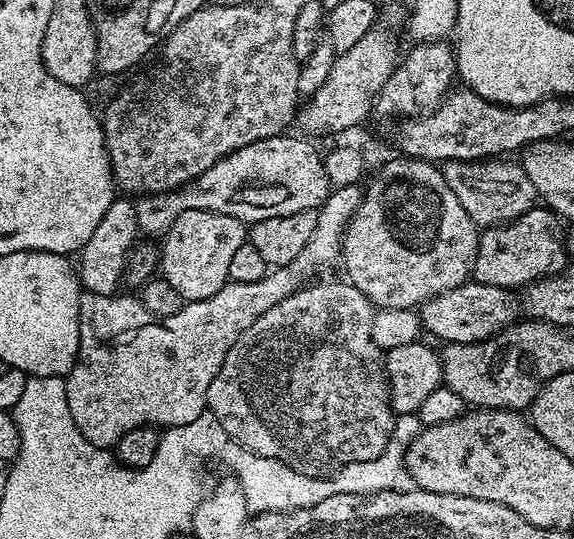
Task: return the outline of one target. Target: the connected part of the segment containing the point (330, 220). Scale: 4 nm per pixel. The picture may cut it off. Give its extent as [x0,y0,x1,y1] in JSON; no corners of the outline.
[64,185,362,449]

